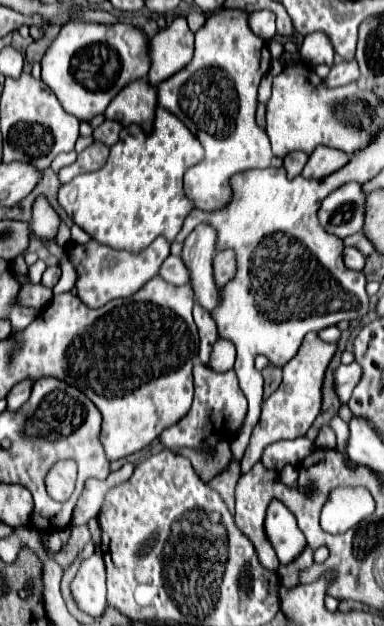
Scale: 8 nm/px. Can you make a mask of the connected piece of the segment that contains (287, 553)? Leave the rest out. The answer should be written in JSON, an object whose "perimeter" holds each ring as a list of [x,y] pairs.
{"perimeter":[[[273,500],[265,516],[265,534],[281,564],[295,560],[305,548],[305,536],[297,526],[295,514],[281,502]]]}

